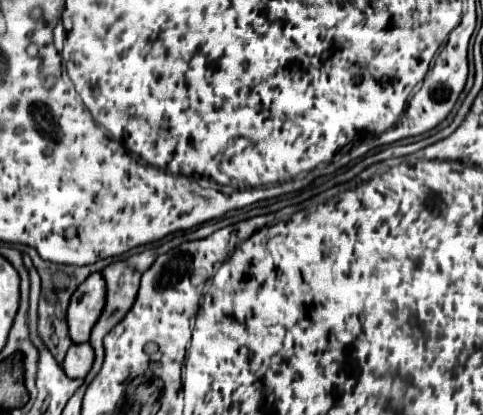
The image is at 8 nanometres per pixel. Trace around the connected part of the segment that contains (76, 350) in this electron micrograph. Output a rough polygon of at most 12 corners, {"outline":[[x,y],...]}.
{"outline":[[88,343],[72,345],[62,369],[70,379],[84,379],[94,351]]}

